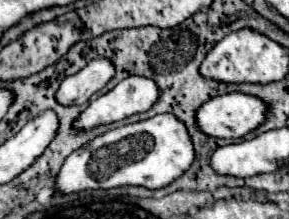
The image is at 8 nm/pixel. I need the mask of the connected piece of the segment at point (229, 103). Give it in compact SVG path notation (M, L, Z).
M227 93L205 101L195 111L195 125L207 137L241 139L265 121L265 103L245 93Z

